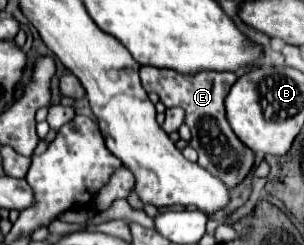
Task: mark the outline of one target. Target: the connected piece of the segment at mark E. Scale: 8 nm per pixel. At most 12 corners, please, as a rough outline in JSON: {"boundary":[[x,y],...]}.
{"boundary":[[142,66],[146,92],[180,106],[198,164],[228,188],[254,152],[232,132],[224,98],[234,72]]}

